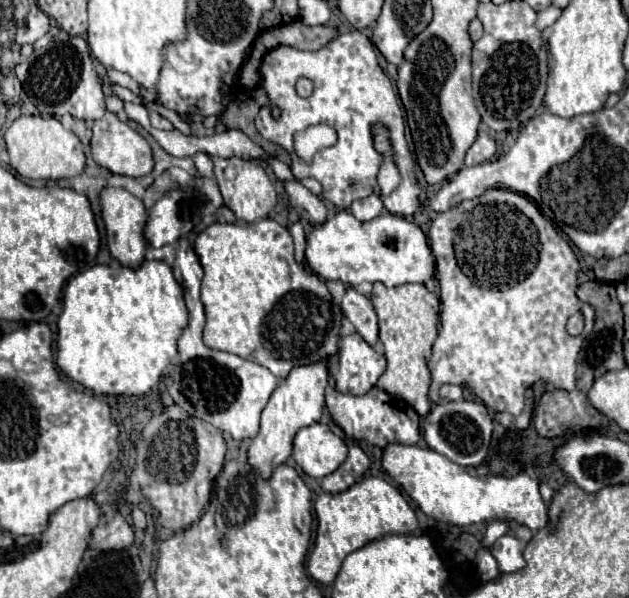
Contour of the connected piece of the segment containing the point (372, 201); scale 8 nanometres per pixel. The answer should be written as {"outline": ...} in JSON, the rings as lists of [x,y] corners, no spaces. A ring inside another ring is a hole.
{"outline":[[[369,195],[365,199],[353,201],[351,205],[351,213],[359,219],[359,221],[371,221],[375,217],[379,217],[383,213],[383,203],[379,195]]]}

